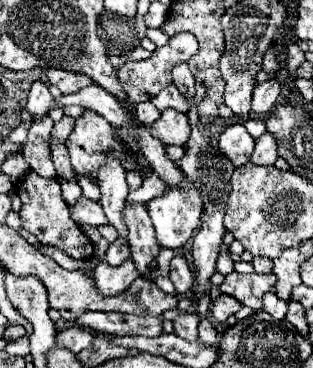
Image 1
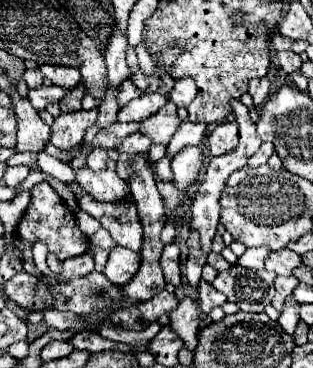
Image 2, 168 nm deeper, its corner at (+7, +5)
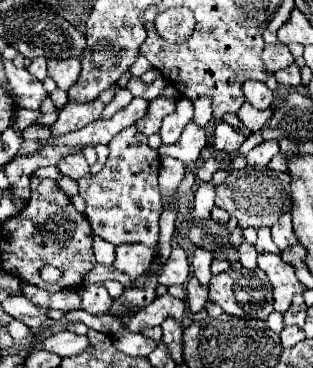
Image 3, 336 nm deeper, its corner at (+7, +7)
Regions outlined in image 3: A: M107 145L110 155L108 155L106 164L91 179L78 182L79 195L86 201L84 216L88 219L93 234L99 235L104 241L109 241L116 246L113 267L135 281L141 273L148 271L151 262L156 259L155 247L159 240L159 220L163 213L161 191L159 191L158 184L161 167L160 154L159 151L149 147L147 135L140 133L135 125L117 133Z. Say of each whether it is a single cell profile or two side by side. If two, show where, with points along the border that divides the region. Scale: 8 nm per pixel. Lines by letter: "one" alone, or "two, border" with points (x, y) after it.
A: two, border (116, 246), (124, 243), (140, 243), (154, 248)

